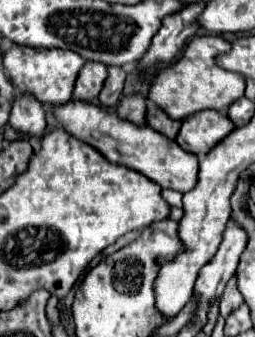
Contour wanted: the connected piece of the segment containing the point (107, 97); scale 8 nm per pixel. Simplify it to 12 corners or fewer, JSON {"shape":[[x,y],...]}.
{"shape":[[108,67],[98,95],[102,107],[114,109],[124,87],[122,67]]}

